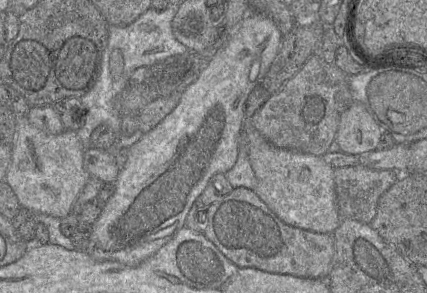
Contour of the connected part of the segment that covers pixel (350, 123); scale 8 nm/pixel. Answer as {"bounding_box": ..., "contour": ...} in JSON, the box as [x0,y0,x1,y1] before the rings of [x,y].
{"bounding_box":[334,101,388,155],"contour":[[[353,101],[340,117],[334,141],[339,145],[341,152],[359,155],[364,152],[376,150],[383,133],[388,132],[378,126],[365,106],[359,101]]]}

